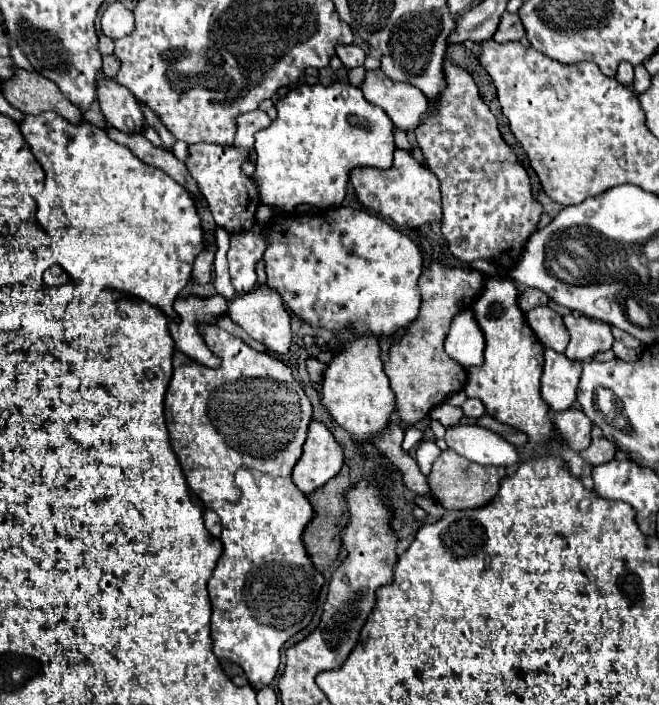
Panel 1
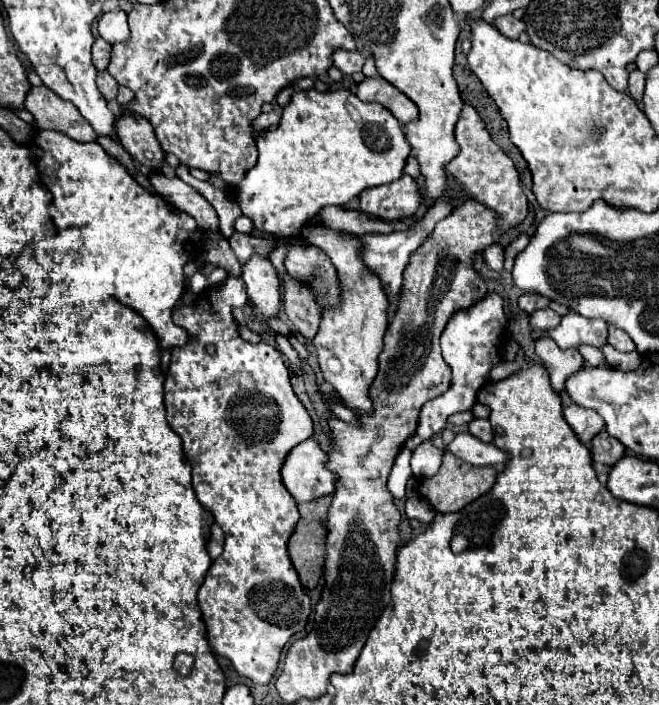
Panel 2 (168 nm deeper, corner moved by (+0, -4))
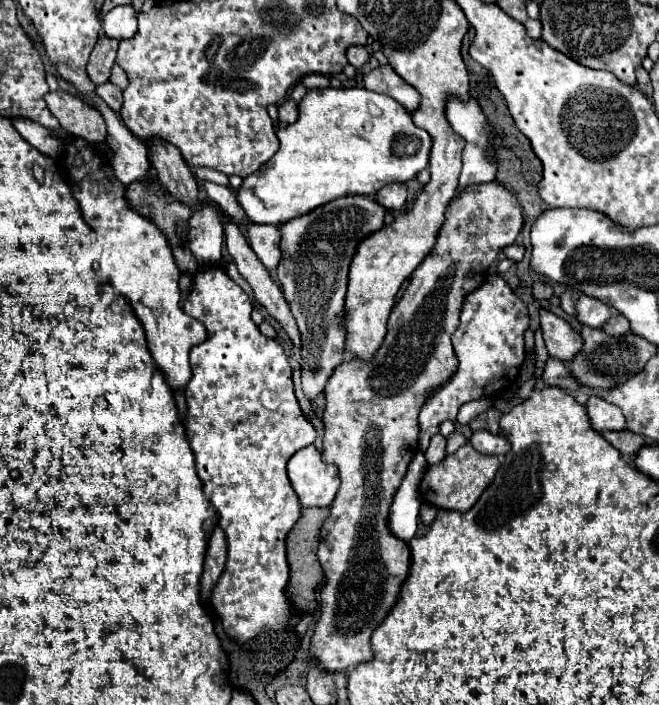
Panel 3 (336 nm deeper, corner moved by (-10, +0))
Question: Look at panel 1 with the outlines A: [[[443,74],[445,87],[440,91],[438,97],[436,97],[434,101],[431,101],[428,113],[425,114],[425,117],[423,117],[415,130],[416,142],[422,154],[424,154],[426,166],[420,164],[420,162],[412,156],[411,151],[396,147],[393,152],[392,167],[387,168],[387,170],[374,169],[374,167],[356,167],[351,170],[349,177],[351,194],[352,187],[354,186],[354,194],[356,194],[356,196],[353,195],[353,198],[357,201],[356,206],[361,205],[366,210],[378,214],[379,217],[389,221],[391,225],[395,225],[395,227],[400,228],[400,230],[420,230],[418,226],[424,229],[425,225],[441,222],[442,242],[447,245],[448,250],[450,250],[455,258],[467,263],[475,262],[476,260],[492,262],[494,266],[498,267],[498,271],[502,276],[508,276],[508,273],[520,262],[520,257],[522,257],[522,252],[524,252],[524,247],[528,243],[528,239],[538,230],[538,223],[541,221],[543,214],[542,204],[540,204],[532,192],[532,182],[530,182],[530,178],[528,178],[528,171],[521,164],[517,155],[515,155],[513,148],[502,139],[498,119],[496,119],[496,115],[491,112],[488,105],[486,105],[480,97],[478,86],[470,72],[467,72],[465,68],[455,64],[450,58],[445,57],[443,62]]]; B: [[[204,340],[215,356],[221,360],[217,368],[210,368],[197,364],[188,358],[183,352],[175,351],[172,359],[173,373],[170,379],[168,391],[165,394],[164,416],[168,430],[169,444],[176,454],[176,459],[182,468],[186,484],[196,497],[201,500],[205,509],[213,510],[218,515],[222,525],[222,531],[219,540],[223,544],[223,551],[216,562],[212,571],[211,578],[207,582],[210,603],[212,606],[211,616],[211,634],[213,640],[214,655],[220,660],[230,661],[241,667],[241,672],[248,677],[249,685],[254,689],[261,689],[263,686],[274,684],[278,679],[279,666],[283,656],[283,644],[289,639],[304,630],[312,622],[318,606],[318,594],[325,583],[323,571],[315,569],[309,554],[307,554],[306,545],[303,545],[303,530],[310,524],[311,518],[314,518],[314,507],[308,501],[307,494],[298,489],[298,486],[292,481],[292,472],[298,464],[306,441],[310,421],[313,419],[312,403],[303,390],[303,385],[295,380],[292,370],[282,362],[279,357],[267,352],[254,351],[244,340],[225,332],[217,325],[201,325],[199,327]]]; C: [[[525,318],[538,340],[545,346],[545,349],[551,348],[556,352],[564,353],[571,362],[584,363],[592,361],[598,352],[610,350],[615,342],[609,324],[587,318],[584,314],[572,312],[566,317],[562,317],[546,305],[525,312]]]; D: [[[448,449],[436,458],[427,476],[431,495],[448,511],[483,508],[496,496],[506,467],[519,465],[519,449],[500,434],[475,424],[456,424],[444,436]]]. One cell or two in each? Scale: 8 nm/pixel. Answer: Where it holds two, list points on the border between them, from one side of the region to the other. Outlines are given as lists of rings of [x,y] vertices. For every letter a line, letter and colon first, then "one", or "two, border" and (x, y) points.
A: two, border (427, 166), (439, 182), (442, 207), (441, 221)
B: one
C: two, border (563, 317), (563, 324), (569, 333), (569, 338), (565, 350), (562, 352)
D: two, border (448, 448), (454, 449), (463, 457), (476, 463), (505, 467)

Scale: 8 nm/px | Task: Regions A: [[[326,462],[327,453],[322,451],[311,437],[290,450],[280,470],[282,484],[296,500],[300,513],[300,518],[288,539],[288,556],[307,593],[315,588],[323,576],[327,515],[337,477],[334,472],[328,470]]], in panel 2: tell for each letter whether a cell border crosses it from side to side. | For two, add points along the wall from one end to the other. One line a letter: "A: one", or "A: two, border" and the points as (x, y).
A: two, border (332, 495), (328, 494), (311, 501), (297, 503)

